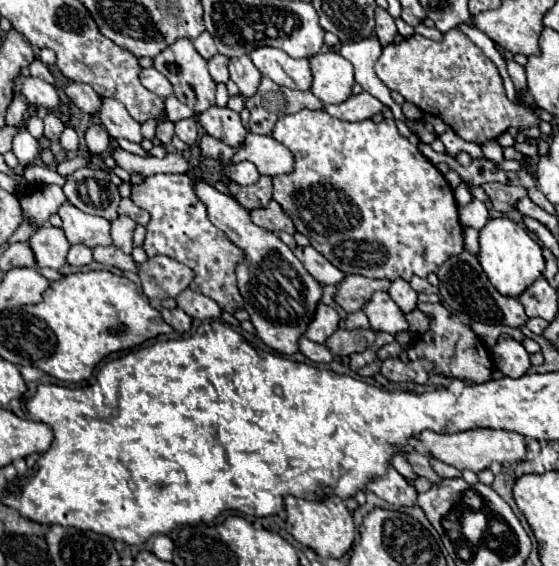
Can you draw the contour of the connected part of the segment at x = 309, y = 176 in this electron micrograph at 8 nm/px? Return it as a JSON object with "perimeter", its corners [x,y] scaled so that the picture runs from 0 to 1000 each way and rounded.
{"perimeter":[[[537,194],[530,201],[515,201],[504,205],[490,230],[487,230],[487,244],[494,244],[497,251],[504,251],[522,272],[526,272],[526,304],[512,307],[512,311],[490,311],[490,353],[504,364],[508,378],[515,385],[522,385],[530,406],[537,413],[544,413],[555,431],[594,466],[601,466],[601,473],[608,473],[615,484],[648,484],[655,491],[694,491],[694,495],[708,495],[708,491],[723,491],[733,498],[733,491],[744,484],[751,491],[762,491],[769,481],[784,481],[784,473],[805,456],[816,452],[830,442],[830,428],[826,428],[826,396],[819,389],[819,360],[812,350],[812,339],[805,332],[805,325],[798,322],[798,314],[784,304],[784,297],[766,286],[751,265],[744,261],[744,254],[737,254],[733,247],[726,247],[723,240],[716,240],[705,212],[687,212],[680,219],[665,216],[665,212],[648,212],[648,216],[615,216],[605,212],[597,205],[590,205],[587,198],[562,198],[562,194]]]}

